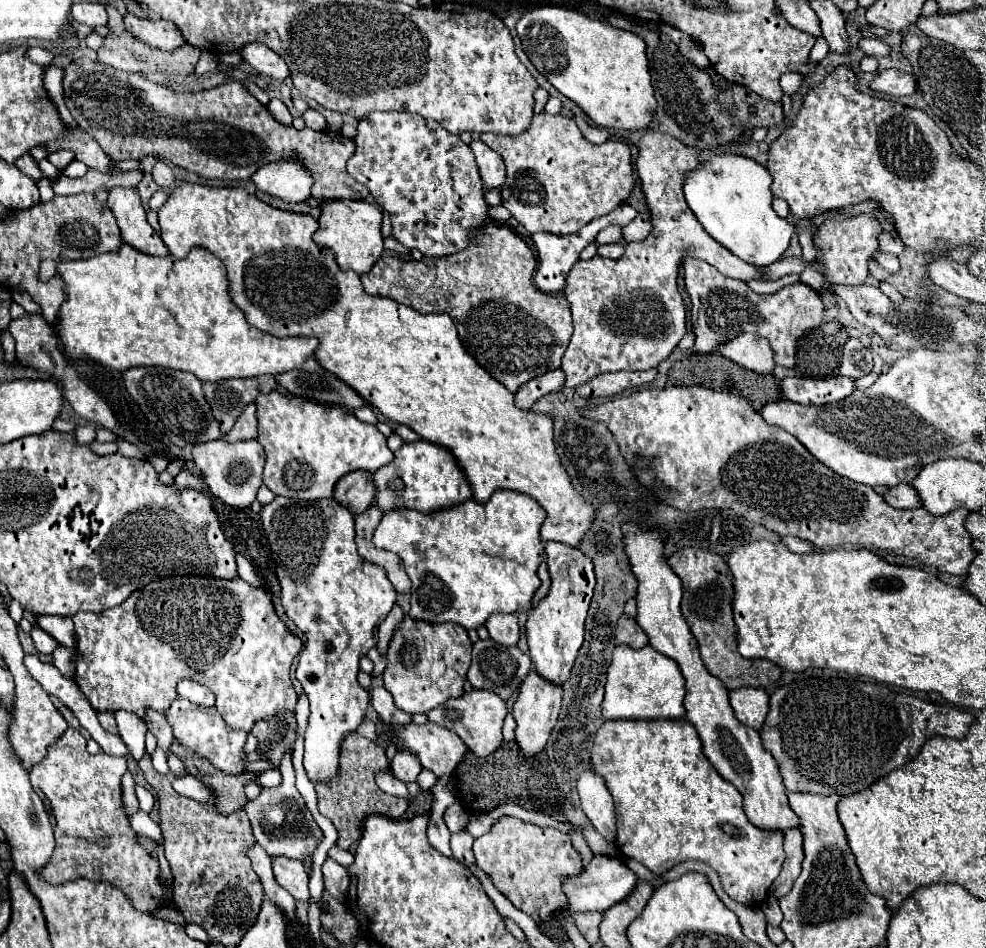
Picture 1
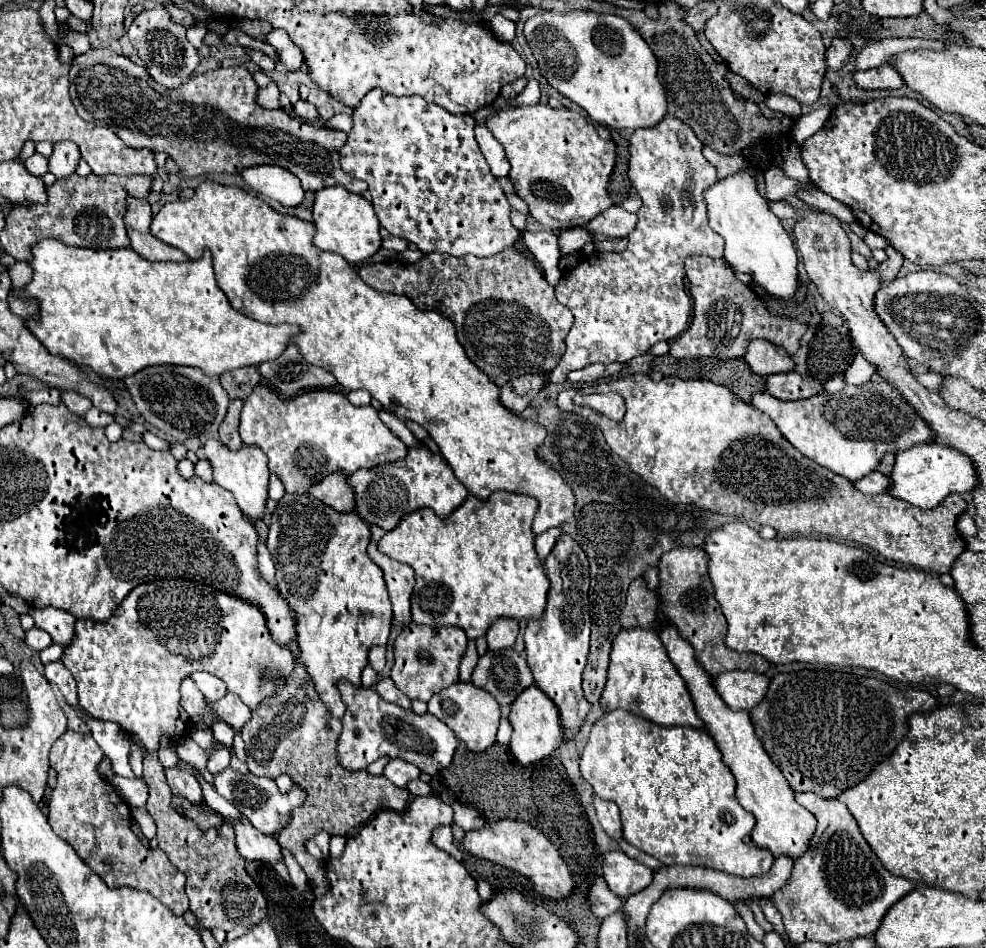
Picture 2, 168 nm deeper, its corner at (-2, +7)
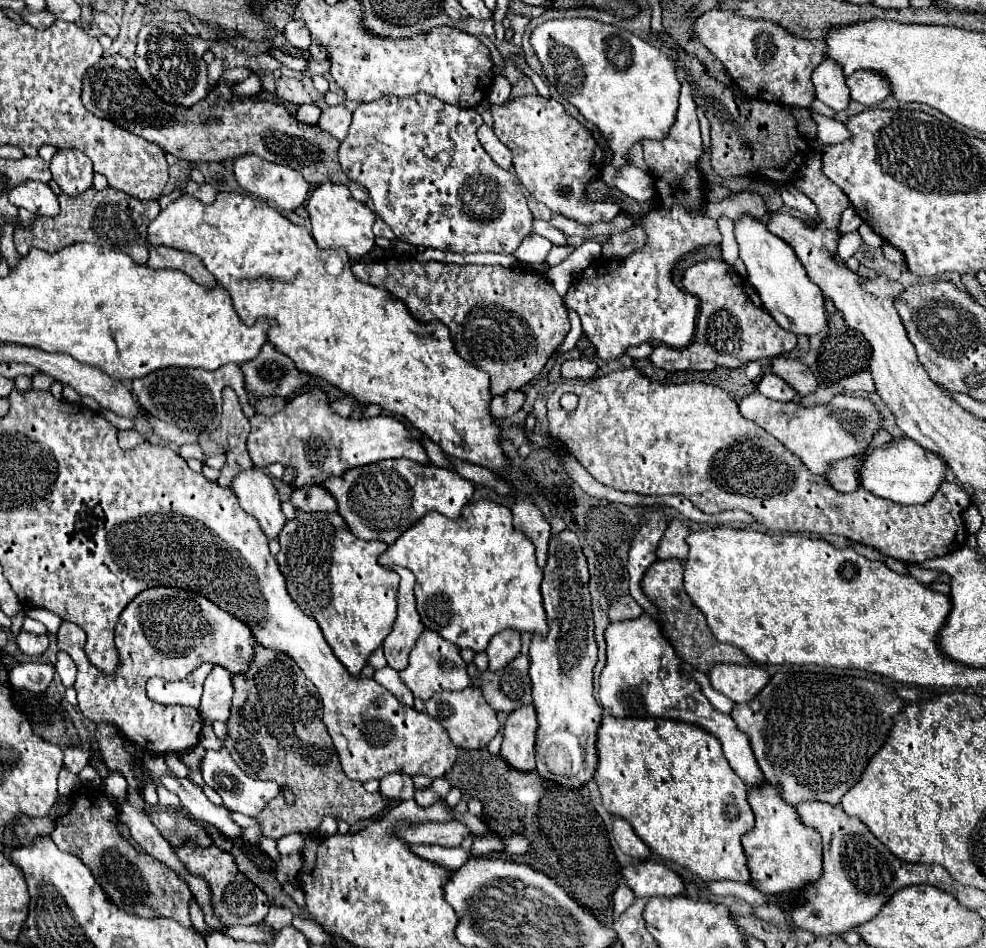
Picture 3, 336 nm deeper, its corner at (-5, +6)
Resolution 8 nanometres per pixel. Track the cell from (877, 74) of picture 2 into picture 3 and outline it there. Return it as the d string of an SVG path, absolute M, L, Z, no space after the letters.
M857 71L847 77L847 85L851 91L851 99L867 107L879 105L887 95L891 95L889 83L885 83L883 75L877 75L875 71Z

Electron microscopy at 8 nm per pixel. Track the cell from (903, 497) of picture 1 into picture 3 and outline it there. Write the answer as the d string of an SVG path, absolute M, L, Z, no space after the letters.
M851 457L851 459L837 461L825 477L829 479L833 489L845 493L845 491L857 491L861 487L859 473L861 473L861 459Z

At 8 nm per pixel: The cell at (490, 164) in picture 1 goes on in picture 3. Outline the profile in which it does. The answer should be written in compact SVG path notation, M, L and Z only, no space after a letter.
M481 125L481 127L477 129L477 137L479 137L483 149L491 155L491 159L493 159L501 169L509 171L509 169L513 167L513 165L511 165L511 159L513 159L511 149L505 147L505 145L495 137L495 133L493 133L493 129L491 129L489 125Z

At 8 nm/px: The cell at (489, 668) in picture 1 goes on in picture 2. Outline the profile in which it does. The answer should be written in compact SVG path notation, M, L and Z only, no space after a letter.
M510 648L498 654L488 650L478 660L470 682L492 694L498 704L512 704L516 696L524 692L534 680L528 670L526 658Z

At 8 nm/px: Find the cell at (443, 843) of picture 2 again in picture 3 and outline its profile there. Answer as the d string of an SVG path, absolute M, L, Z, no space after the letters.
M419 843L419 845L411 845L411 851L427 861L445 865L445 867L453 867L453 871L457 867L461 867L467 861L467 853L457 847L457 849L449 849L449 847L441 847L441 845L429 845L429 843Z

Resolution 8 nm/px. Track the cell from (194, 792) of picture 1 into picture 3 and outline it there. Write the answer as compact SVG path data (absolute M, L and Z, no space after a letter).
M145 753L143 761L145 761L147 769L151 771L151 775L155 779L159 779L169 791L173 791L181 799L183 807L189 811L189 815L193 819L205 821L205 823L217 827L223 835L229 835L231 839L243 837L243 827L231 819L231 811L227 807L219 807L219 805L211 803L197 783L173 775L161 755L153 757L151 753Z

